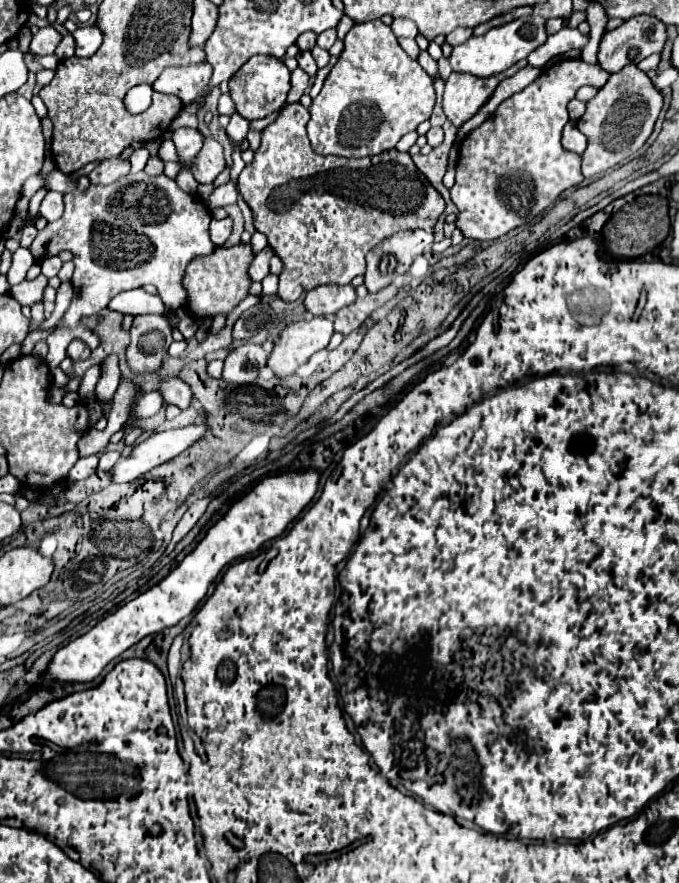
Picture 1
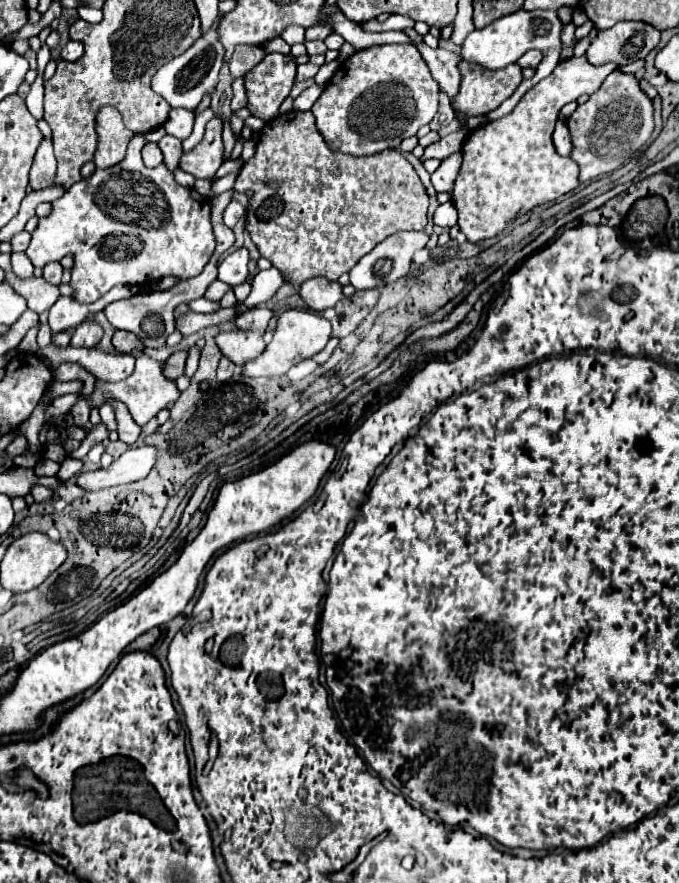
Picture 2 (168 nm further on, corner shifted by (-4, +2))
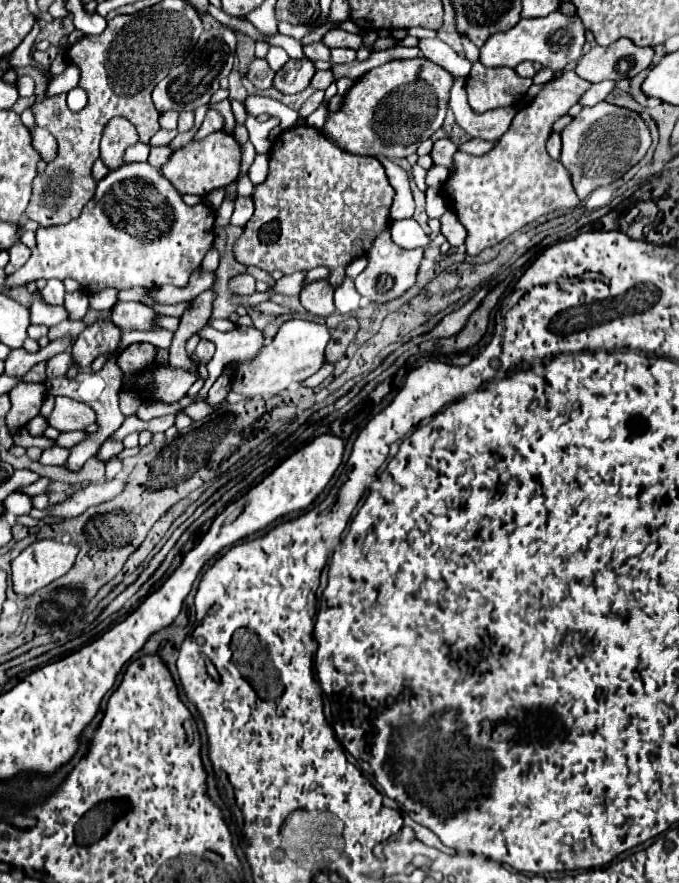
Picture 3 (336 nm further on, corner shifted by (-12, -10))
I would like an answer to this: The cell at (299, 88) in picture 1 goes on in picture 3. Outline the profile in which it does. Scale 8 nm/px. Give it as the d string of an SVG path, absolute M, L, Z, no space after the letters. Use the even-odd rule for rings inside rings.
M331 70L315 72L315 76L311 78L311 86L313 86L315 90L325 90L331 82L333 82L333 74L331 74Z

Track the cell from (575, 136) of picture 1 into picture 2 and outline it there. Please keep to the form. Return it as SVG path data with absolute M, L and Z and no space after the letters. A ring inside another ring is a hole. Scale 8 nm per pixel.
M559 120L557 126L555 126L553 146L555 146L555 150L557 150L561 156L569 156L569 152L571 152L571 136L569 136L567 126L565 126L563 120Z

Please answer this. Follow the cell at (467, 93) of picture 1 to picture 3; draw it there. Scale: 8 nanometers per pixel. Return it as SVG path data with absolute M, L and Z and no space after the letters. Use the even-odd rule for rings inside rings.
M475 62L467 78L467 96L475 112L515 106L525 96L533 80L517 76L513 68L485 68Z

